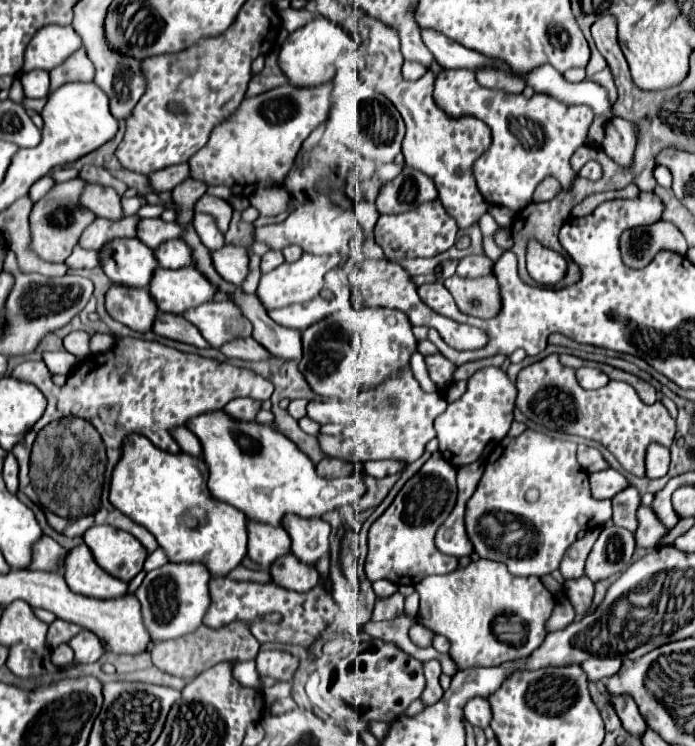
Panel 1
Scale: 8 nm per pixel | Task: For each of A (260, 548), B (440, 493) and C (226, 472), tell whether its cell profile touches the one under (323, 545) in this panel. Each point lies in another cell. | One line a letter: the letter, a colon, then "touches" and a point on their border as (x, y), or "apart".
A: touches (290, 540)
B: apart
C: touches (307, 517)

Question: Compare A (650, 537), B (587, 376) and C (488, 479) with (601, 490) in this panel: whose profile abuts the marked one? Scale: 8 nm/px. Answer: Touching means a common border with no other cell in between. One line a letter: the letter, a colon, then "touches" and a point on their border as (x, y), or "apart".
A: apart
B: apart
C: touches (592, 494)

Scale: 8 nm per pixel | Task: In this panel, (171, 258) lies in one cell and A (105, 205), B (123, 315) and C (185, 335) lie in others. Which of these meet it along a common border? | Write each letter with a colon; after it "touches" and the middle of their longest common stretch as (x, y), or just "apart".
A: apart
B: apart
C: apart

